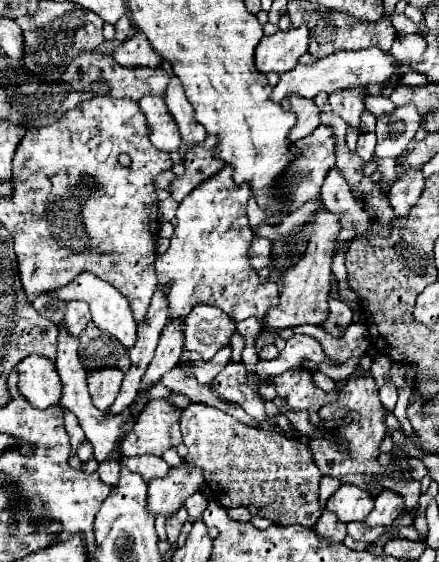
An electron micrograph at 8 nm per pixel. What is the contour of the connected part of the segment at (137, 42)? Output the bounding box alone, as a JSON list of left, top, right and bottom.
[113,32,161,68]

